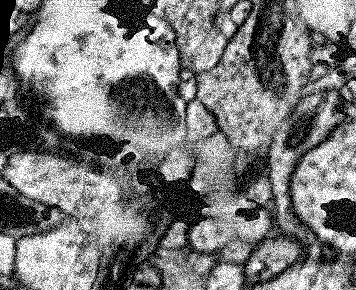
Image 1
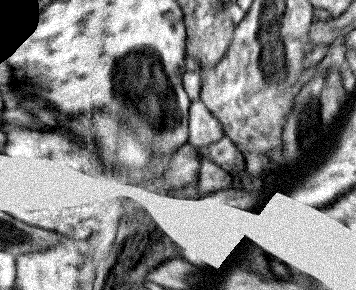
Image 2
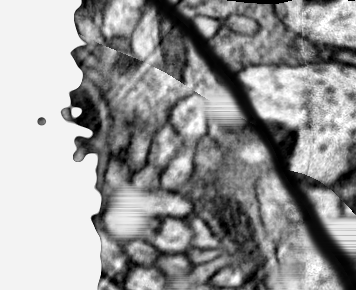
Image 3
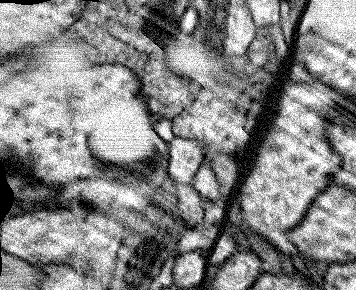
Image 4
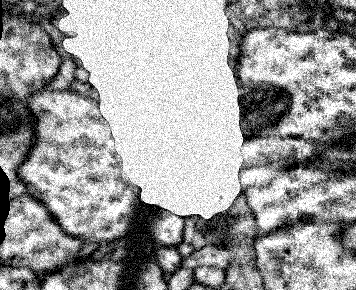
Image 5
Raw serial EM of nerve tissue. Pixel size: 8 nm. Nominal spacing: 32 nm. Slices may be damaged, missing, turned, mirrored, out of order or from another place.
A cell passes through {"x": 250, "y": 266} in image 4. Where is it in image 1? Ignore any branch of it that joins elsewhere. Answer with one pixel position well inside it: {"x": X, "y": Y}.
{"x": 277, "y": 255}

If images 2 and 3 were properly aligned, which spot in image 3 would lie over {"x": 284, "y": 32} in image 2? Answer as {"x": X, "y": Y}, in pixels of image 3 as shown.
{"x": 159, "y": 61}

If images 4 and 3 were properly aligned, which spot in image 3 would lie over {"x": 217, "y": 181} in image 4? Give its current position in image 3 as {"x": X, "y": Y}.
{"x": 148, "y": 146}

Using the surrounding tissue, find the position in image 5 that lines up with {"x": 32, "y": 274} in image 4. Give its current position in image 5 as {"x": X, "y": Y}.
{"x": 346, "y": 236}

